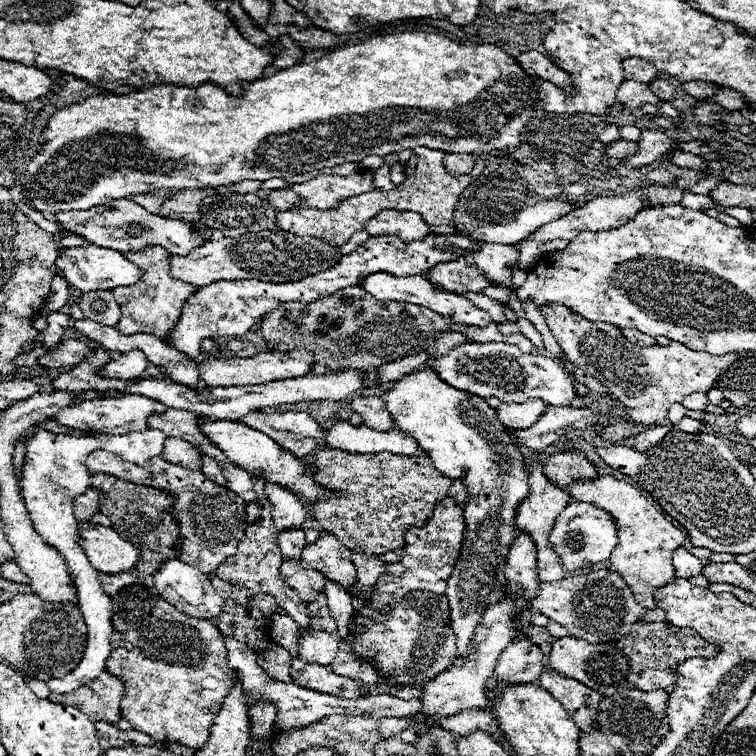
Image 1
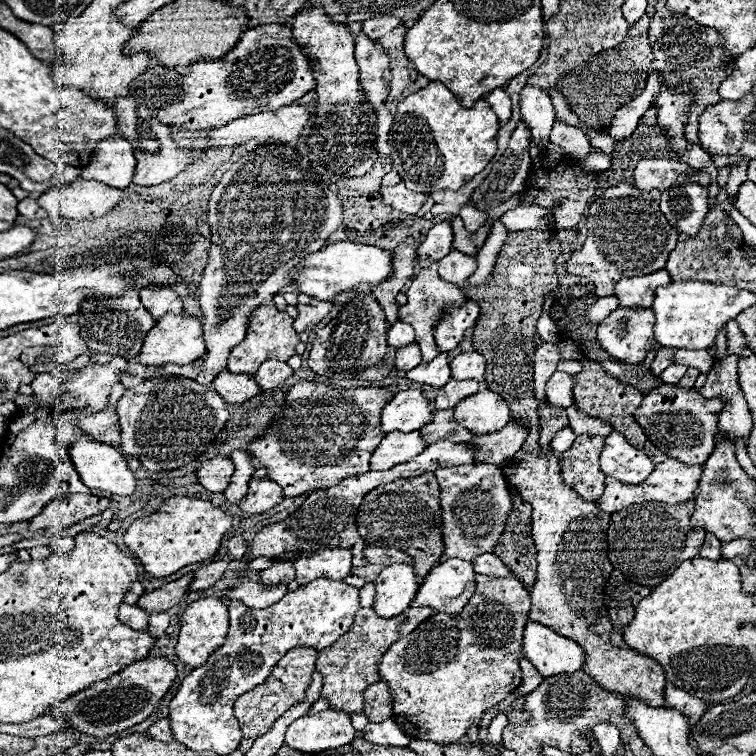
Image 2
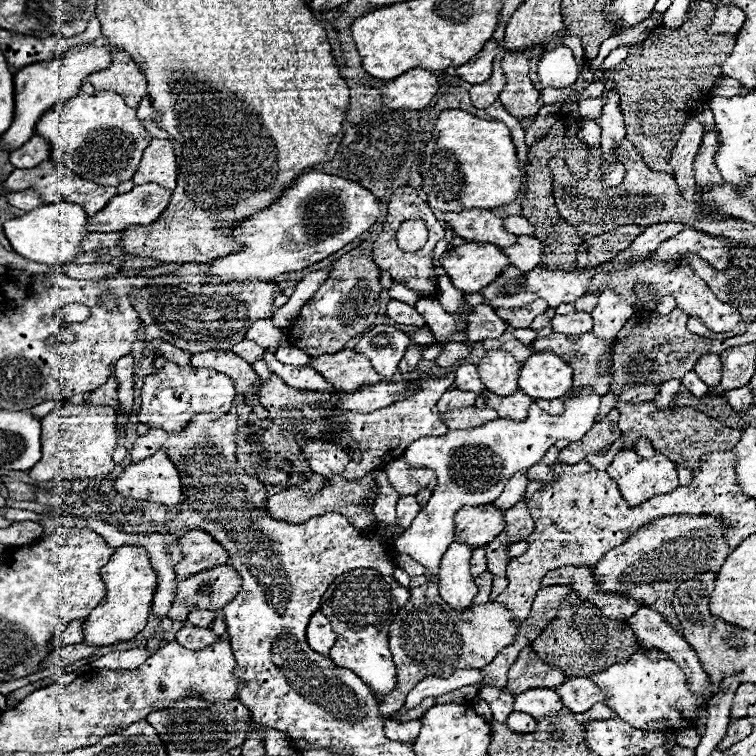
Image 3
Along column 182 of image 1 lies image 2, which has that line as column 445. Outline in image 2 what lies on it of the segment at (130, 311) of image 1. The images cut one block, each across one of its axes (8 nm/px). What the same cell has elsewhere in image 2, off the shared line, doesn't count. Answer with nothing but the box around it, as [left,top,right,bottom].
[400,262,468,364]

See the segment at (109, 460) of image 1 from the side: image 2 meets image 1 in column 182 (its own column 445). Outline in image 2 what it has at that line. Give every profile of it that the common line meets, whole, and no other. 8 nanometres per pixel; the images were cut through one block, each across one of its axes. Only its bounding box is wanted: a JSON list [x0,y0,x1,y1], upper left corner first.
[434,464,512,564]

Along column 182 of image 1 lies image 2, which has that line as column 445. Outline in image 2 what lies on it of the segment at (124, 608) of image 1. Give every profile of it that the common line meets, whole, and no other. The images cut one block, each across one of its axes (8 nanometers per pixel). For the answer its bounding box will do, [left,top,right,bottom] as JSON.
[378,574,530,744]

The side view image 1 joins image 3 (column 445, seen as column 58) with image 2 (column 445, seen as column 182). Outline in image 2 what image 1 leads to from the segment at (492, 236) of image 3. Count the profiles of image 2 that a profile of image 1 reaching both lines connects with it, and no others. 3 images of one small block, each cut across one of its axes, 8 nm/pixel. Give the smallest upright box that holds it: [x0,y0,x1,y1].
[416,222,452,268]

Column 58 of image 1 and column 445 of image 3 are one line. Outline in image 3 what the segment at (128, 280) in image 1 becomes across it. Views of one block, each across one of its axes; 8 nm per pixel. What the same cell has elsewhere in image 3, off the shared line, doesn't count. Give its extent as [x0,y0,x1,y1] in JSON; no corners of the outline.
[442,242,510,294]

